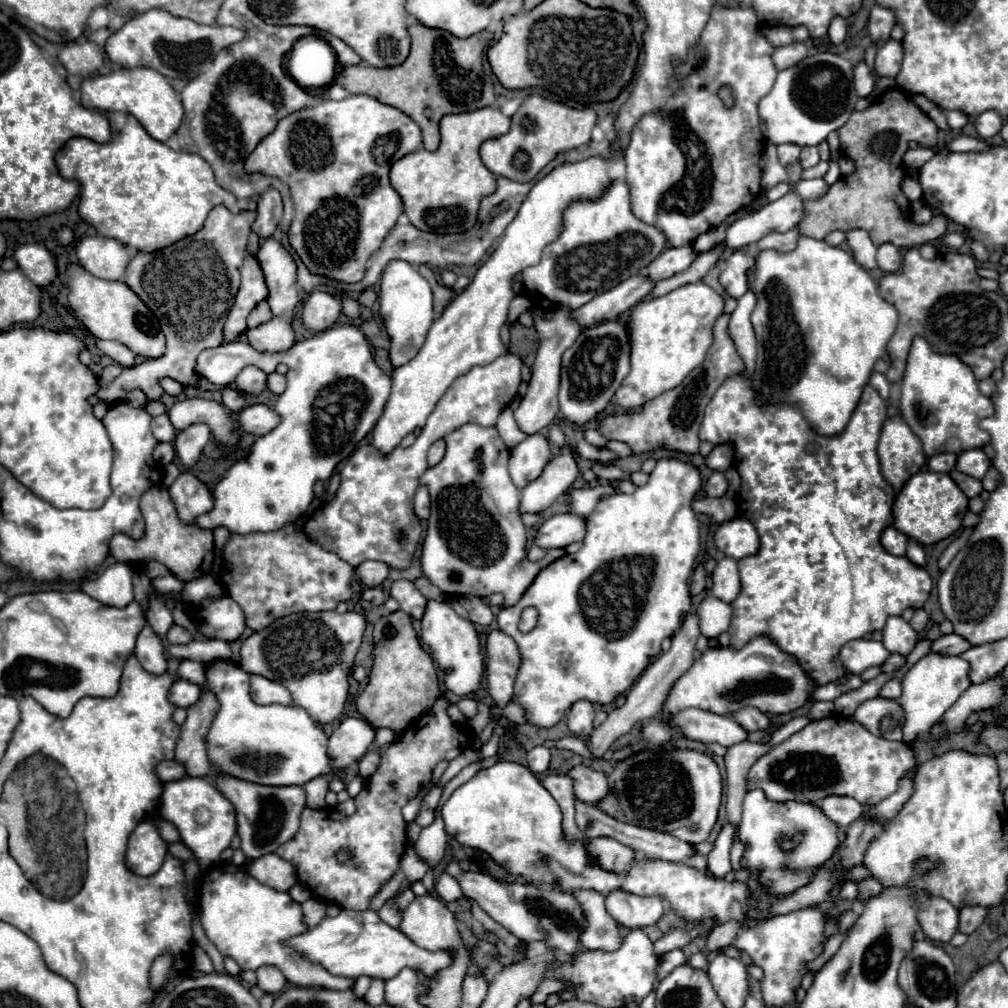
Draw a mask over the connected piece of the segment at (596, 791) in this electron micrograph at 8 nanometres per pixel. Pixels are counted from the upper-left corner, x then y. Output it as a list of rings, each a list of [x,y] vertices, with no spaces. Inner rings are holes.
[[[575,766],[569,770],[569,776],[575,780],[577,800],[581,800],[585,804],[597,806],[609,794],[607,776],[603,772],[597,772],[597,770],[591,770],[585,766]]]

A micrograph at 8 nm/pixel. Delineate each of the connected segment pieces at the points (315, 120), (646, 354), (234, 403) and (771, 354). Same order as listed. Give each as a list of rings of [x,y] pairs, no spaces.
[[[335,79],[330,86],[325,88],[323,94],[309,94],[309,106],[307,106],[305,110],[293,112],[293,114],[289,114],[285,120],[281,120],[281,124],[277,124],[275,132],[271,132],[265,140],[261,140],[261,144],[249,154],[249,158],[245,160],[245,172],[247,172],[247,174],[259,172],[259,174],[265,174],[265,176],[275,176],[275,178],[279,178],[281,182],[283,182],[283,178],[285,178],[285,182],[291,186],[293,204],[295,204],[295,218],[293,218],[293,224],[291,224],[291,228],[289,228],[289,244],[291,244],[291,248],[297,252],[297,256],[301,258],[301,262],[307,266],[307,270],[309,270],[311,274],[319,274],[319,276],[325,276],[325,278],[335,280],[335,282],[355,284],[355,282],[359,282],[359,280],[365,276],[365,264],[367,264],[369,256],[371,256],[375,250],[381,248],[381,242],[383,242],[385,236],[393,230],[393,226],[397,224],[397,218],[403,214],[403,200],[401,200],[401,196],[395,192],[395,188],[393,188],[391,182],[389,182],[389,170],[391,170],[391,166],[393,166],[399,158],[403,158],[403,156],[407,156],[407,154],[411,154],[411,152],[417,152],[423,142],[421,142],[421,130],[419,130],[419,126],[417,126],[409,116],[405,116],[403,112],[399,112],[397,108],[387,106],[387,104],[381,104],[377,98],[365,96],[365,94],[361,94],[361,96],[347,96],[345,100],[339,100],[339,102],[337,102],[337,100],[331,98],[331,92],[329,92],[329,88],[331,88],[333,84],[335,84]]]
[[[703,282],[695,284],[685,284],[665,296],[653,298],[653,300],[643,300],[633,308],[629,316],[629,324],[633,324],[633,348],[631,348],[631,372],[623,380],[621,388],[615,392],[615,404],[623,412],[633,412],[641,408],[645,402],[657,398],[659,394],[677,388],[693,368],[699,368],[705,360],[707,350],[713,344],[713,326],[715,320],[723,314],[723,298],[709,288]]]
[[[225,388],[223,390],[223,406],[225,408],[229,408],[231,412],[239,412],[243,406],[245,406],[245,400],[243,400],[243,396],[237,392],[237,390],[233,390],[233,388]]]
[[[807,236],[799,238],[793,252],[759,252],[757,268],[749,276],[749,286],[757,292],[757,306],[751,314],[757,338],[757,362],[751,386],[757,406],[789,404],[803,412],[817,434],[841,434],[861,400],[875,362],[887,354],[887,342],[899,320],[897,310],[879,296],[877,282],[855,262],[853,254]]]

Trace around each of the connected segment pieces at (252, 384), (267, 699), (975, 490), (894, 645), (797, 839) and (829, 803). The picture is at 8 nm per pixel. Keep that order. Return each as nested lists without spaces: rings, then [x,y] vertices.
[[[245,366],[237,378],[235,378],[235,388],[247,396],[259,396],[267,388],[267,374],[257,368],[257,366]]]
[[[253,674],[251,676],[251,698],[257,704],[283,704],[289,706],[293,700],[289,696],[289,690],[273,680],[267,680],[263,676]]]
[[[953,470],[953,472],[951,472],[951,476],[953,476],[953,480],[957,482],[957,486],[965,492],[965,496],[967,496],[967,498],[975,498],[975,496],[979,496],[979,494],[981,494],[981,490],[983,490],[981,480],[971,478],[971,476],[965,476],[965,474],[957,472],[957,470]]]
[[[891,616],[883,628],[883,646],[891,652],[891,654],[899,654],[899,656],[907,656],[913,646],[917,644],[917,632],[909,626],[909,622],[905,622],[899,616]]]
[[[797,832],[797,834],[793,834],[793,836],[779,836],[779,844],[781,844],[781,850],[783,850],[783,852],[795,850],[795,848],[801,844],[801,840],[803,840],[803,834],[801,834],[801,832]]]
[[[825,796],[819,808],[829,820],[833,820],[841,828],[847,828],[851,822],[859,820],[863,814],[863,806],[849,796]]]

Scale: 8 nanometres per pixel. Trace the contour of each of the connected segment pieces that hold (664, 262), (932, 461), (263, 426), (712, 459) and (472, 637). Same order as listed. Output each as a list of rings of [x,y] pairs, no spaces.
[[[683,244],[679,248],[667,248],[657,260],[653,260],[653,264],[649,264],[649,268],[645,268],[643,272],[649,272],[649,276],[653,276],[653,280],[663,280],[663,278],[671,278],[673,274],[685,272],[691,262],[697,258],[697,252],[693,250],[693,244]]]
[[[945,452],[945,454],[937,454],[937,456],[929,458],[927,466],[933,472],[951,472],[955,468],[955,462],[957,462],[957,454]]]
[[[253,404],[239,412],[239,424],[245,434],[263,436],[279,424],[279,416],[265,404]]]
[[[719,444],[713,448],[713,452],[705,458],[707,466],[711,470],[725,472],[733,464],[733,446],[731,444]]]
[[[429,600],[425,616],[421,618],[421,642],[429,646],[433,660],[445,672],[445,686],[449,692],[457,696],[467,696],[477,692],[483,678],[483,654],[481,654],[481,640],[479,632],[475,630],[473,622],[467,618],[457,616],[447,602]]]

